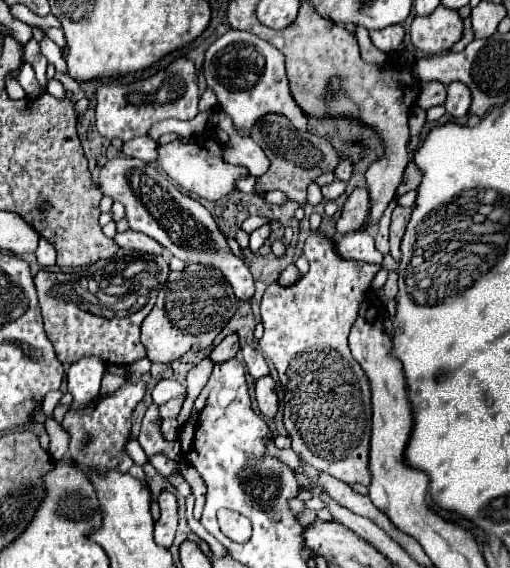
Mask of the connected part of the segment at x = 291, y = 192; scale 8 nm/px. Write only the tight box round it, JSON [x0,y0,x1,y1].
[251,115,339,203]

